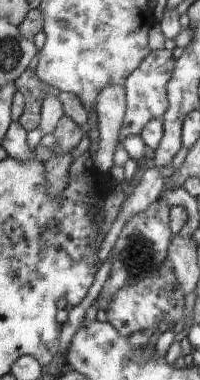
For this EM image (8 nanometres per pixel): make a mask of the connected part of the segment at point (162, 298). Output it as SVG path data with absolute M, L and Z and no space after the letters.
M166 262L159 265L158 269L159 271L155 271L155 275L149 275L145 279L129 285L129 287L123 287L115 295L115 301L111 301L107 305L105 313L107 322L111 323L119 335L123 335L131 343L133 349L135 347L143 349L156 332L163 328L173 327L181 319L184 319L184 295L174 272L167 267Z

